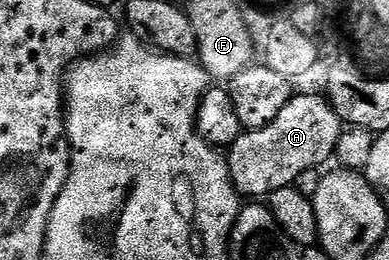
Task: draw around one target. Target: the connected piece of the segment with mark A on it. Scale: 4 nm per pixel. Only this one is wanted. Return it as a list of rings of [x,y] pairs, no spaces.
[[[296,93],[287,101],[285,108],[277,112],[277,120],[265,124],[265,128],[240,133],[239,139],[231,143],[226,151],[227,168],[235,191],[247,200],[263,200],[281,188],[295,186],[301,172],[309,172],[322,167],[322,162],[332,161],[337,140],[343,135],[344,129],[345,124],[333,112],[326,97],[319,95],[318,98],[315,94]]]

